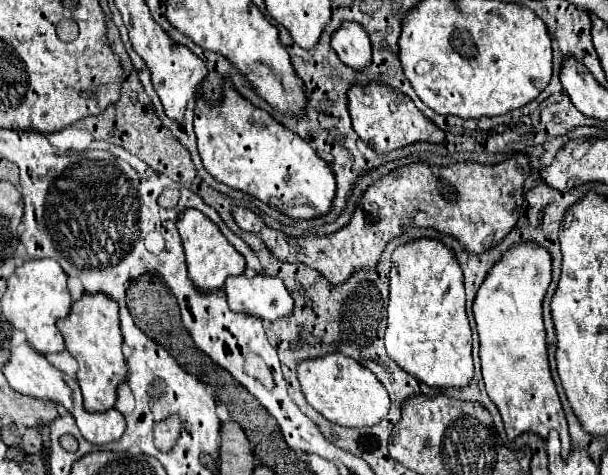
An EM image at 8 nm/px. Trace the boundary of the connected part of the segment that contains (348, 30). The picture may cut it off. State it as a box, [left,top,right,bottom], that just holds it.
[331,22,371,70]

